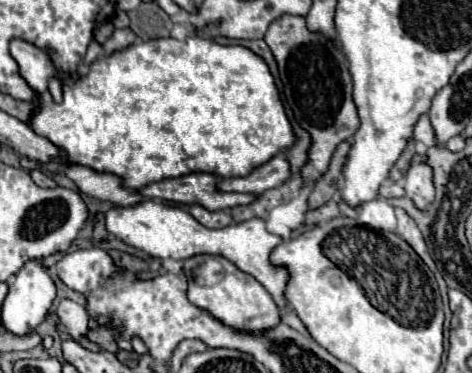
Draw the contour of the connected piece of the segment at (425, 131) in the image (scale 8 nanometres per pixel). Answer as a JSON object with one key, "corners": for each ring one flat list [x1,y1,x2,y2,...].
{"corners":[[426,114,418,120,418,124,416,124,416,128,414,128,414,140,422,142,422,144,426,144,426,146,436,146,436,136,434,136,432,124,430,124,430,120,428,120]]}

